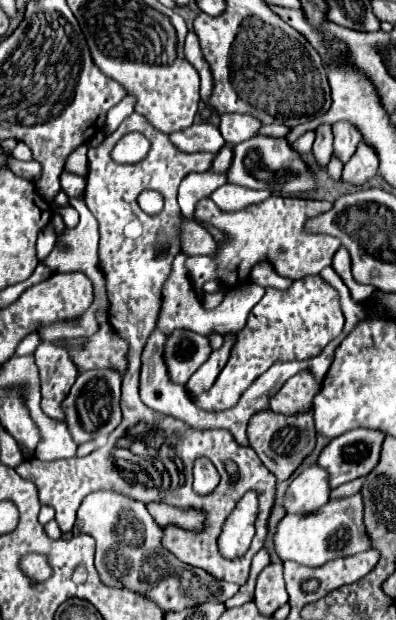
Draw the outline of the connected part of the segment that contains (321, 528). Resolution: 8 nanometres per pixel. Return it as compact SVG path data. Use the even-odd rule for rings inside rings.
M354 494L350 498L330 500L318 512L306 516L292 514L292 518L282 518L274 534L274 550L282 562L294 560L310 568L326 564L328 560L354 556L358 552L370 550L370 538L366 536L362 524L362 496Z

